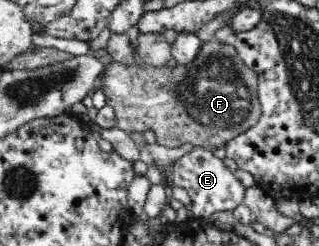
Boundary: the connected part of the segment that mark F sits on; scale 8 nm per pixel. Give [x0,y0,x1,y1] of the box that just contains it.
[98,38,262,150]

